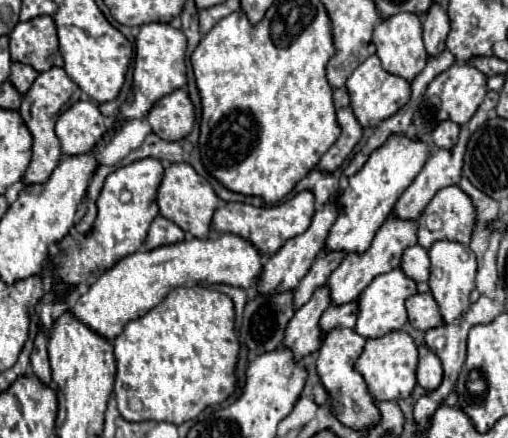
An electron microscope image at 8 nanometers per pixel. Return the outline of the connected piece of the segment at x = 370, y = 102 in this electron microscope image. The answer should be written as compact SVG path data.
M370 56L366 62L362 62L348 78L346 88L350 92L350 106L364 128L378 126L382 120L394 116L410 100L410 82L396 74L388 74L382 68L378 56Z

